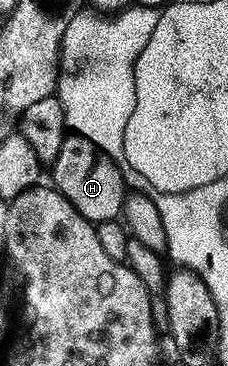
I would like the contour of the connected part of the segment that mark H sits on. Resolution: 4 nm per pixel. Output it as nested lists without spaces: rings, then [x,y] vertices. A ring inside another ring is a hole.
[[[76,135],[66,136],[58,157],[51,164],[51,170],[53,170],[52,188],[58,189],[67,199],[67,203],[71,203],[75,211],[79,211],[79,215],[94,223],[115,221],[122,216],[127,196],[126,174],[122,166],[114,158],[107,156],[91,139]]]

